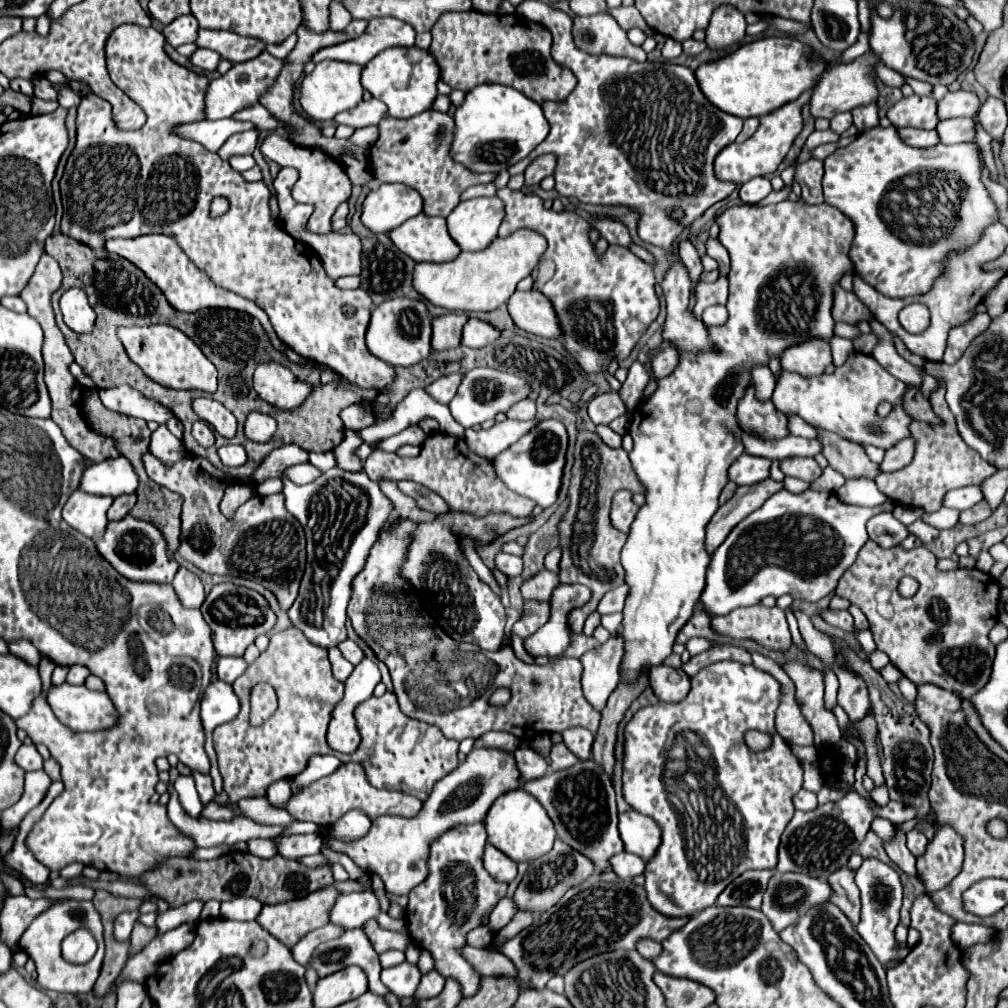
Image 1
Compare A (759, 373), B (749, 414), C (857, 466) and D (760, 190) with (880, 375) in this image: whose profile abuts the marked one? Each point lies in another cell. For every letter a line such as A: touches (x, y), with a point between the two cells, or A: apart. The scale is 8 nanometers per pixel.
A: touches (774, 387)
B: touches (777, 408)
C: touches (839, 435)
D: apart

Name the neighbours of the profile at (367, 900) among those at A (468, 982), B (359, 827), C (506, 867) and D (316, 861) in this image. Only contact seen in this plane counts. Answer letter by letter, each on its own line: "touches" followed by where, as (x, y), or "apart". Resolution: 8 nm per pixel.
A: touches (406, 925)
B: apart
C: apart
D: apart

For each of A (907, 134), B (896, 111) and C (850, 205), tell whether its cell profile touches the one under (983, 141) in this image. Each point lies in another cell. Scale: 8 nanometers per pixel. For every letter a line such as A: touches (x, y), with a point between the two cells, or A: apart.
A: apart
B: apart
C: touches (979, 152)

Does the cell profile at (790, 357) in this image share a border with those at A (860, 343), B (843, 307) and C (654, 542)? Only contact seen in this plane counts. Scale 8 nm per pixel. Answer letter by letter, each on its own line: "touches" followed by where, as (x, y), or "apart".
A: apart
B: apart
C: touches (803, 340)

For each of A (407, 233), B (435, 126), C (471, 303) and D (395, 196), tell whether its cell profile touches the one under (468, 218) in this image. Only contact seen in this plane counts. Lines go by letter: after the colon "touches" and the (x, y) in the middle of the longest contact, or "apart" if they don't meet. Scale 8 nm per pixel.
A: touches (451, 236)
B: touches (453, 208)
C: touches (481, 248)
D: apart

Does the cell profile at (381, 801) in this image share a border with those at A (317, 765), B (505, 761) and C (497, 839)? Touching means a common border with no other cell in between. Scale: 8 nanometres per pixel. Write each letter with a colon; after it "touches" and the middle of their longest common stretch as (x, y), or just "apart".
A: touches (317, 780)
B: touches (399, 814)
C: apart

